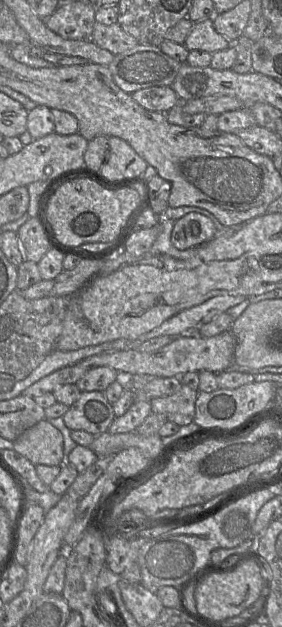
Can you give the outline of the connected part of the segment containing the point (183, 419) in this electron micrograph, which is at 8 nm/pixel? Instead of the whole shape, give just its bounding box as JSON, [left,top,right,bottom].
[151,385,198,427]

